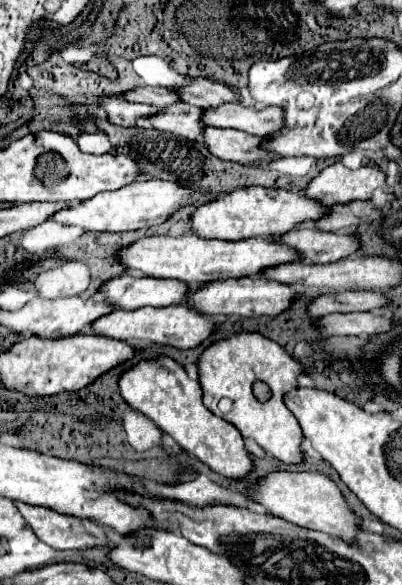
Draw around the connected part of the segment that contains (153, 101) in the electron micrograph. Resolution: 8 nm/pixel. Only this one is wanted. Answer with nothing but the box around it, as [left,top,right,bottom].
[124,87,180,107]

